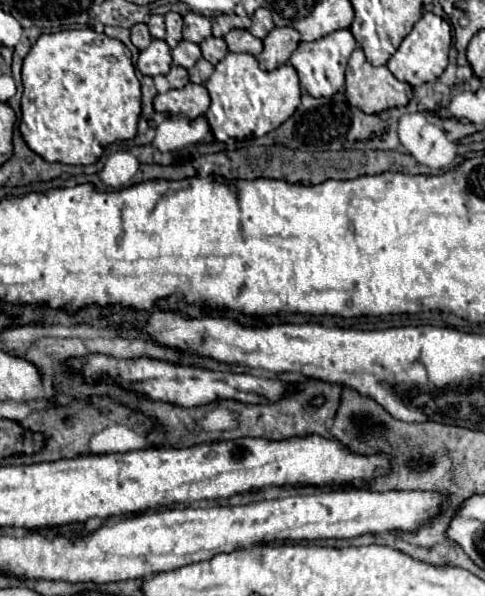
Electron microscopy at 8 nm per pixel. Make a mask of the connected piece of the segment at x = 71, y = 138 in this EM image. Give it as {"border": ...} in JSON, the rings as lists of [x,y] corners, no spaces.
{"border":[[[87,27],[87,29],[70,29],[41,35],[23,61],[23,87],[25,87],[25,91],[21,97],[21,125],[19,125],[19,129],[23,133],[23,139],[31,147],[31,151],[35,151],[37,155],[41,155],[47,161],[69,163],[69,165],[91,165],[101,157],[101,153],[107,145],[111,145],[115,141],[127,141],[137,135],[137,119],[141,113],[141,87],[139,87],[139,79],[135,75],[135,67],[131,63],[131,51],[121,41],[111,39],[105,33],[97,33]]]}

